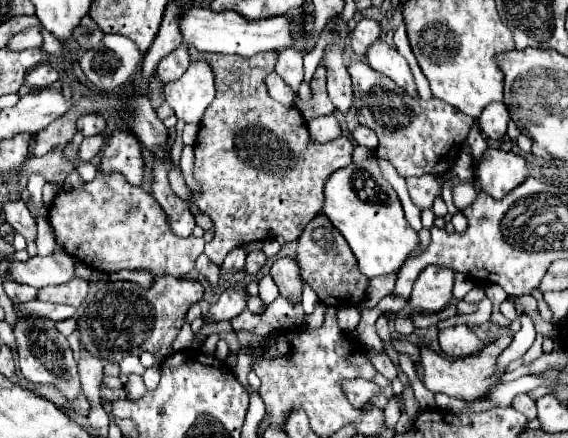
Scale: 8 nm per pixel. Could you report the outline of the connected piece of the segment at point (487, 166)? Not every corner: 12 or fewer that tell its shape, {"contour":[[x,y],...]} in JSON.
{"contour":[[488,147],[476,161],[482,191],[502,199],[526,177],[526,161]]}

